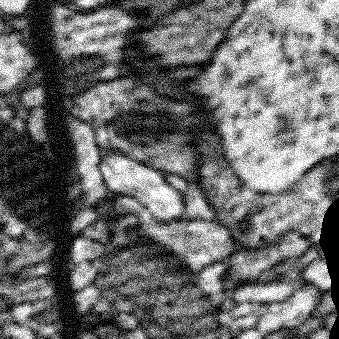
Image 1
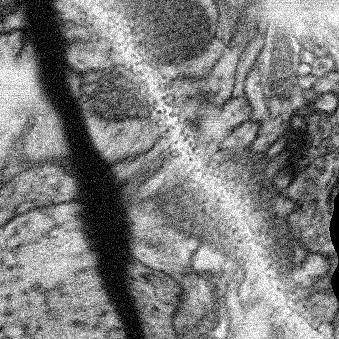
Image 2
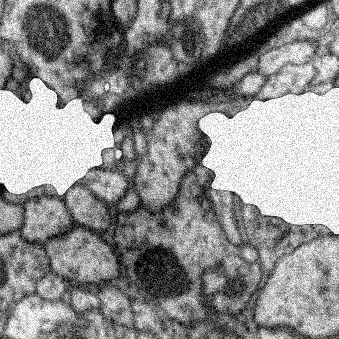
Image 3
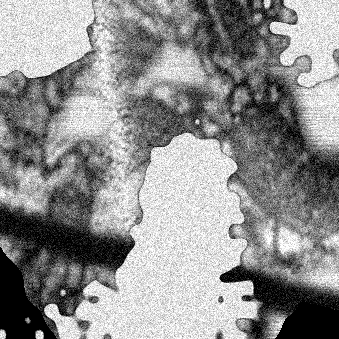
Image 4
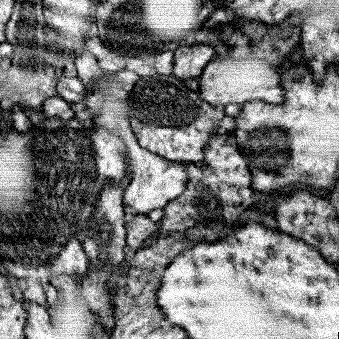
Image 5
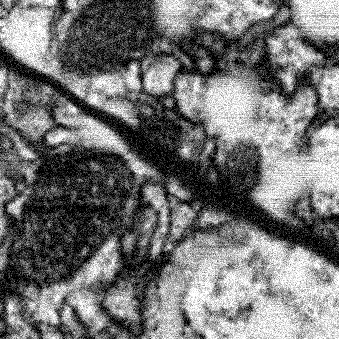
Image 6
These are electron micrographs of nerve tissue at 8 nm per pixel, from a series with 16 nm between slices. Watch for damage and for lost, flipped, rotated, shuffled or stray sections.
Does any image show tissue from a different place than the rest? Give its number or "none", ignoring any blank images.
3

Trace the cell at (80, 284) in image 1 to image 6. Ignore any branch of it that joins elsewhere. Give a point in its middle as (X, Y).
(59, 137)

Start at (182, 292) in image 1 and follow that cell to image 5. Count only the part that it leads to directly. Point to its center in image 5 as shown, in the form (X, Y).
(50, 185)

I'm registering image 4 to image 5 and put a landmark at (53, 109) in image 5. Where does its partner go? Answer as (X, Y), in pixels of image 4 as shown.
(243, 96)

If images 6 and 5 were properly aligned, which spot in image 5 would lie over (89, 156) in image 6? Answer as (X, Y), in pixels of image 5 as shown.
(71, 139)

